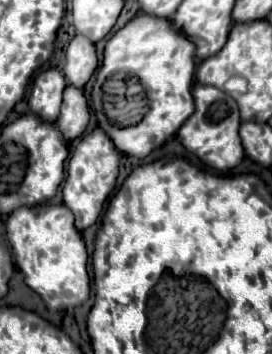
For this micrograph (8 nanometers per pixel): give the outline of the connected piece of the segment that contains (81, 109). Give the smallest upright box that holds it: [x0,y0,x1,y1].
[55,86,89,142]

